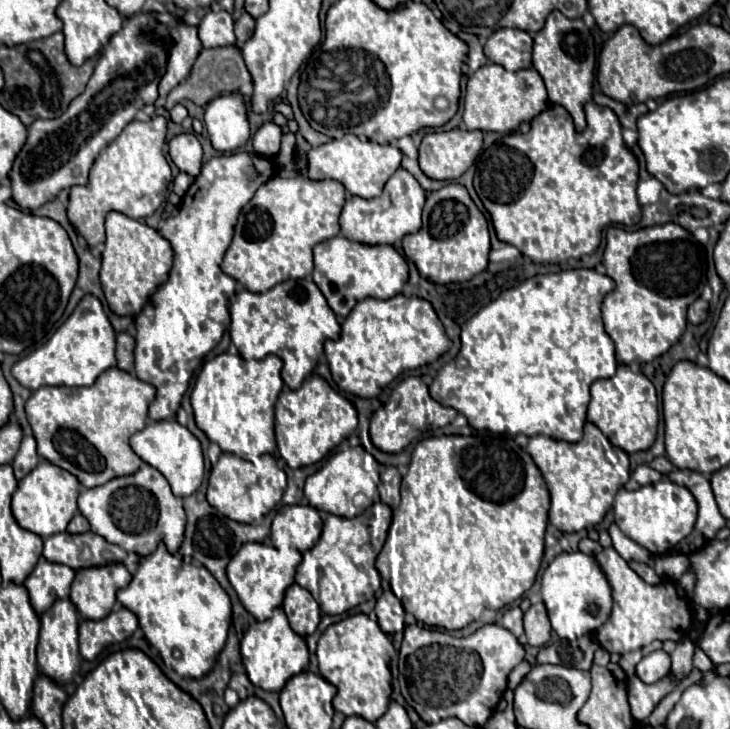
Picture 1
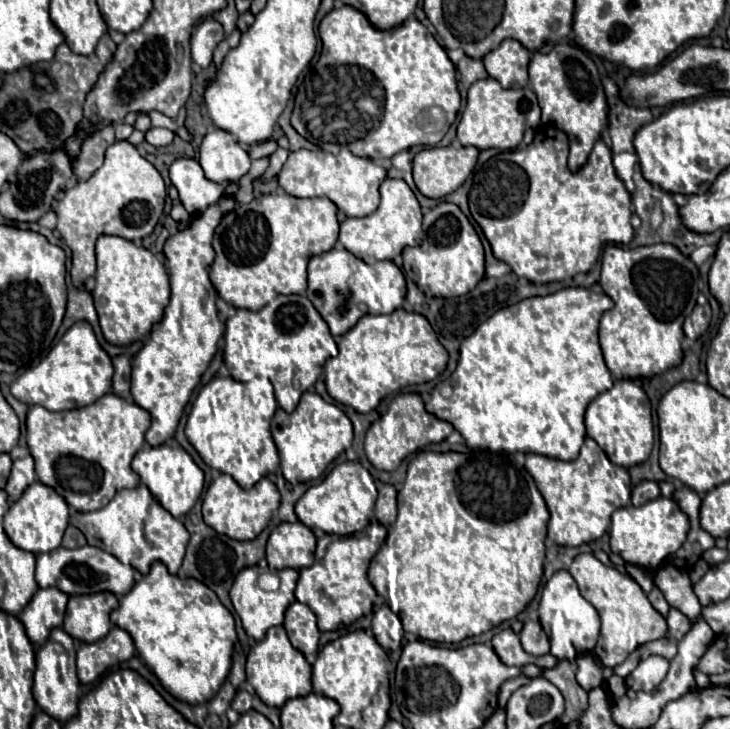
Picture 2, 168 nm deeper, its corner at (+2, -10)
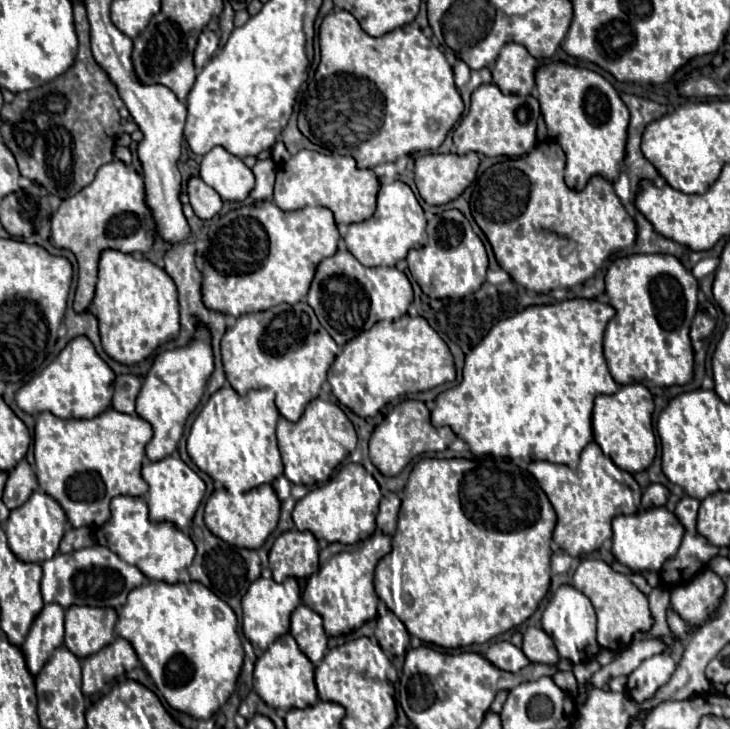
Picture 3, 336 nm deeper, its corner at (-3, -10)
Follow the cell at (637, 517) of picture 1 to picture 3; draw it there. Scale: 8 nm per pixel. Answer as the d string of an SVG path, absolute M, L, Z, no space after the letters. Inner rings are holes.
M663 508L643 510L631 516L617 516L613 520L613 556L617 562L633 572L659 572L663 562L675 556L683 538L683 526L675 520L675 514Z

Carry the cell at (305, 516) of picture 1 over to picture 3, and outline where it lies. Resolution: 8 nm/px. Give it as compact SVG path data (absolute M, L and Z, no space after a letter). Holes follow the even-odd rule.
M299 530L281 534L269 552L269 568L275 582L315 574L319 570L319 546L315 536Z

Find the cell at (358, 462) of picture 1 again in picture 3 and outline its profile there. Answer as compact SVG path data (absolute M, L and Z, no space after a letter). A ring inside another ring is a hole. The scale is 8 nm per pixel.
M345 464L333 474L329 482L311 490L293 508L293 522L297 530L309 530L315 538L327 542L355 544L367 540L375 532L375 512L382 498L379 484L361 464Z

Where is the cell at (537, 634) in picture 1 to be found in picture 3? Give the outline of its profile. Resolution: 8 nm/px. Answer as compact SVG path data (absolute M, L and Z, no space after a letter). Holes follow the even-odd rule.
M535 626L525 630L521 650L531 662L541 662L541 664L551 664L551 666L559 662L559 652L553 640L541 628L535 628Z

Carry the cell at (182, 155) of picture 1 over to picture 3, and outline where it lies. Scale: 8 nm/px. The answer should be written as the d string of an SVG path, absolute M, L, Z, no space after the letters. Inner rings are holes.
M191 178L187 184L187 194L189 194L189 202L195 210L195 214L201 220L211 220L223 206L221 196L207 186L201 178Z

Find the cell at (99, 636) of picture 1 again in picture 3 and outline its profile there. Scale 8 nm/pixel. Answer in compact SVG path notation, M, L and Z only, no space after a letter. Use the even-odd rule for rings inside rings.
M117 638L113 644L105 646L97 654L83 660L81 688L87 696L97 694L105 688L105 684L109 684L113 678L131 672L137 664L139 660L133 646L127 640Z

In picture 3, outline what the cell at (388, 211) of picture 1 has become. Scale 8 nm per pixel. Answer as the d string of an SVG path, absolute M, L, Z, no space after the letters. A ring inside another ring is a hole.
M395 180L379 188L377 210L373 216L349 226L345 244L363 266L395 266L399 260L405 260L411 248L421 248L427 244L426 225L423 208L419 206L413 190L407 184Z

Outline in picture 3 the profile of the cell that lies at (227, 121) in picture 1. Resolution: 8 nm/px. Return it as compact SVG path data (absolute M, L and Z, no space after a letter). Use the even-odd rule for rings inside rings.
M215 146L203 156L199 176L221 196L221 200L227 202L243 202L255 184L251 168L221 146Z

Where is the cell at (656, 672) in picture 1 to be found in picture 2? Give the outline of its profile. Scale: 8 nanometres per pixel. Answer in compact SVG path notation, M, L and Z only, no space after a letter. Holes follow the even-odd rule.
M648 656L646 660L640 660L636 670L626 678L626 686L630 690L642 690L650 692L650 688L656 688L668 672L668 660L662 656Z

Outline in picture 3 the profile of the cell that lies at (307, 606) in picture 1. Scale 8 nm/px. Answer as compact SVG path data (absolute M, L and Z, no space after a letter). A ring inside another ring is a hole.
M301 604L291 614L291 636L299 644L299 650L317 666L327 650L327 634L323 632L321 616Z

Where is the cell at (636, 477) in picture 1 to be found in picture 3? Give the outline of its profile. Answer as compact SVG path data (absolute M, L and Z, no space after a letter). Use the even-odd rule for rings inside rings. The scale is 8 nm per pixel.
M651 484L645 492L643 492L643 500L641 500L641 506L645 510L649 508L659 508L659 506L665 506L669 498L669 490L663 486L663 484Z

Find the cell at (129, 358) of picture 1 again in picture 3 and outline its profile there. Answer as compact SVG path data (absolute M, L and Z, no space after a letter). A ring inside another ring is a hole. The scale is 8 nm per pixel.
M133 374L117 376L115 380L115 394L113 394L113 408L123 414L135 414L135 398L141 390L141 382Z

